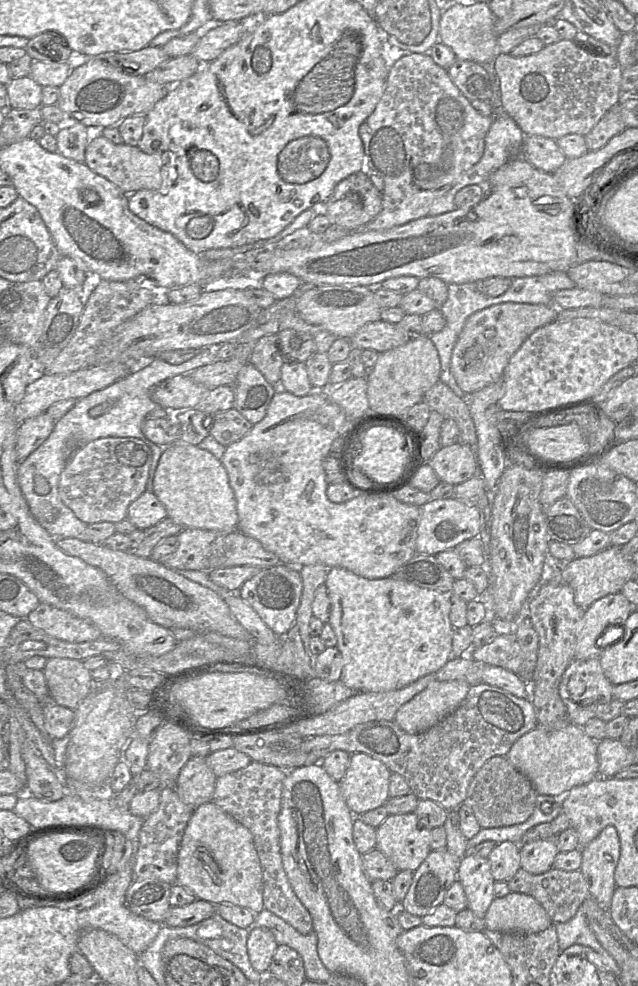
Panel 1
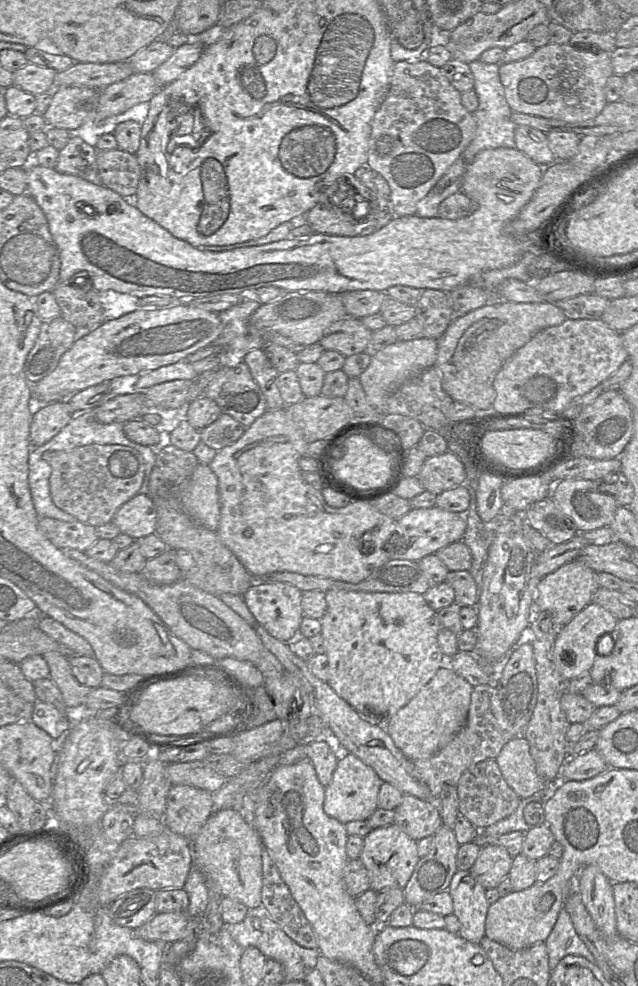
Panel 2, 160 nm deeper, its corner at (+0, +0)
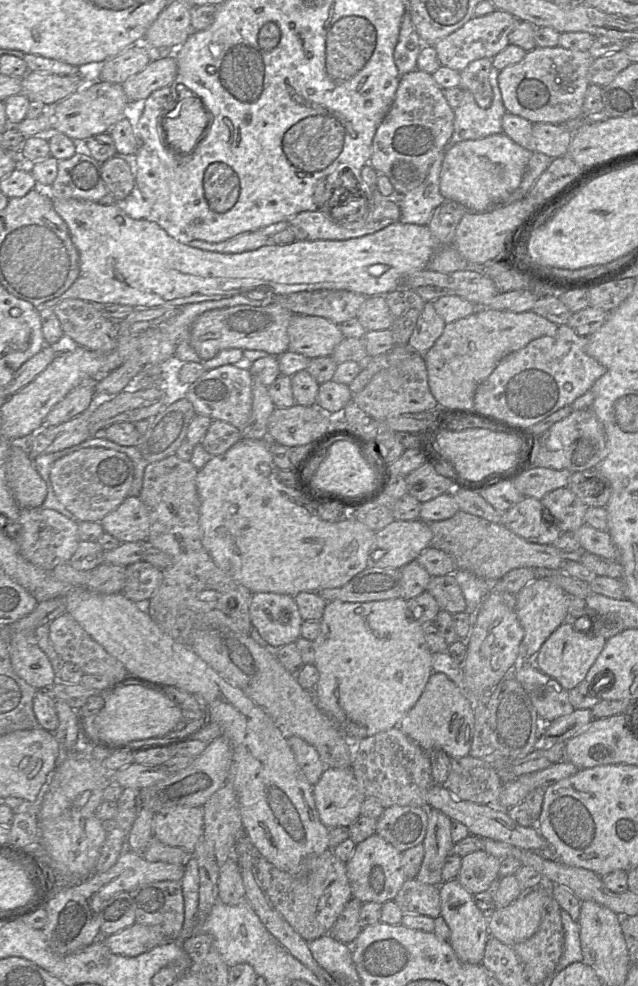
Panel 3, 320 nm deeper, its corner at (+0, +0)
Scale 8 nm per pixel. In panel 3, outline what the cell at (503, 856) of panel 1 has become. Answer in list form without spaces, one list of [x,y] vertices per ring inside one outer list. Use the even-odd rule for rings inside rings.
[[[484,850],[474,851],[462,857],[457,879],[471,894],[485,892],[499,878],[500,863],[500,859]]]

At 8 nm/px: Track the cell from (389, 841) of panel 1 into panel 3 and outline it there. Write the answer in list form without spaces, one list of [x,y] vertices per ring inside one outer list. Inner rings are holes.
[[[376,833],[357,844],[350,860],[346,862],[352,898],[362,903],[377,902],[380,904],[393,900],[407,880],[401,861],[402,852]]]

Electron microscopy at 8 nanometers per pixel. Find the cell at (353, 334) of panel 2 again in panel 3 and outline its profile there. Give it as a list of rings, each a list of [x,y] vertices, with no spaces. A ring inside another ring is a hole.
[[[293,314],[288,326],[288,351],[309,359],[331,356],[344,339],[339,325],[319,316]]]

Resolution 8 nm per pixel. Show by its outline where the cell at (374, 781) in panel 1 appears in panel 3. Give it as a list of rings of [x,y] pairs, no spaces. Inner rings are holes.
[[[352,767],[326,768],[312,789],[319,819],[327,828],[349,827],[360,815],[366,796],[356,780]]]

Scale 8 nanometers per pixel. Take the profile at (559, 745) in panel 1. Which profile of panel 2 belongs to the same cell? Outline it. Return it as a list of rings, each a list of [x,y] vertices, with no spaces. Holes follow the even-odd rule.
[[[525,737],[507,742],[495,758],[503,778],[520,799],[541,792],[546,784],[536,772]]]

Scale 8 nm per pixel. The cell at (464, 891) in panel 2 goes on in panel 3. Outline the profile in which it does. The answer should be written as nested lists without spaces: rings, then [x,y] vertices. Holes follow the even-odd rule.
[[[452,879],[439,886],[441,913],[450,929],[449,942],[458,958],[469,964],[482,963],[489,937],[488,914],[480,910],[474,901],[474,894],[468,892],[458,881]]]

